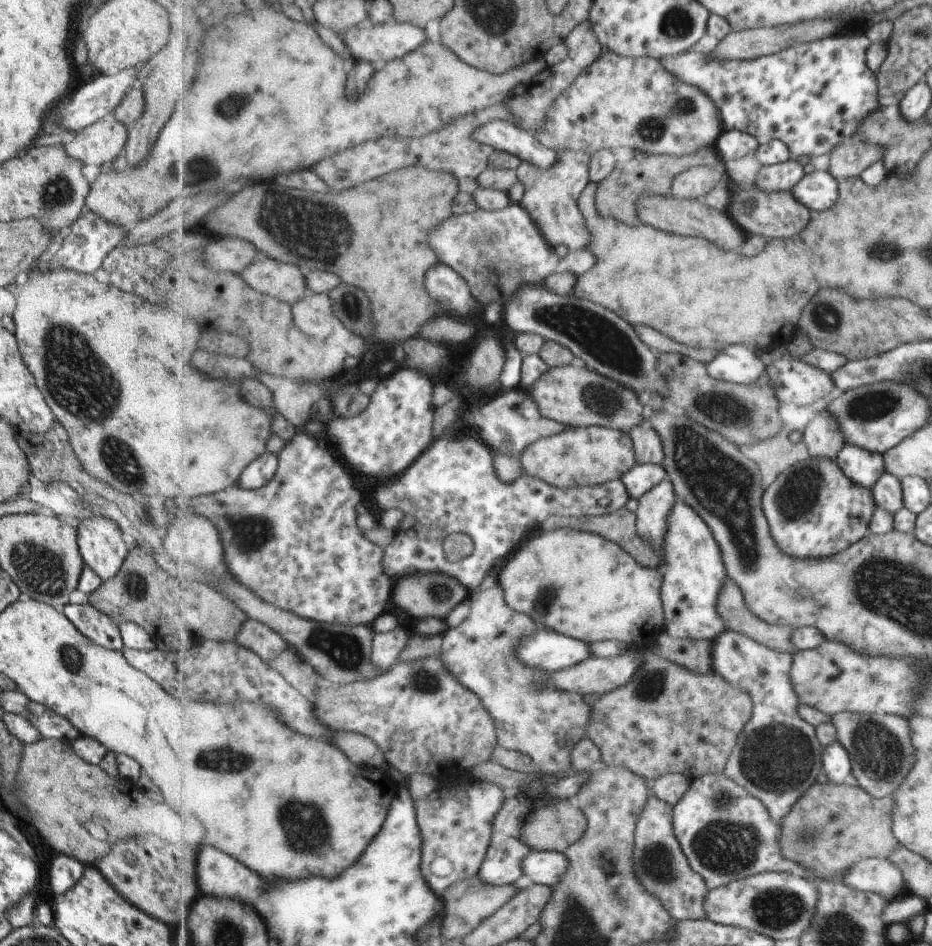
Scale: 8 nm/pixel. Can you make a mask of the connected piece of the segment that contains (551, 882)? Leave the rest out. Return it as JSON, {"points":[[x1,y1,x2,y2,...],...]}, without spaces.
{"points":[[533,850,525,858,523,872,526,880,553,888,565,876,567,866,569,858,565,852]]}

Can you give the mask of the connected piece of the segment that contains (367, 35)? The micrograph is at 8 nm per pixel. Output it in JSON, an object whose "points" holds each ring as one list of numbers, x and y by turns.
{"points":[[392,21,387,24,379,24,369,27,353,27,346,34,346,44,350,57,358,61,385,62,404,59,405,56,417,52,417,48,423,48,429,44,429,38,424,27,419,24,399,23]]}

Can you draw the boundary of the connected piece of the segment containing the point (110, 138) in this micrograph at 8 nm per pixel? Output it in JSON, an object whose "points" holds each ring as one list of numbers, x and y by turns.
{"points":[[112,114,94,121,62,142,63,152,79,160,79,164,108,164,124,150,127,126,116,121]]}

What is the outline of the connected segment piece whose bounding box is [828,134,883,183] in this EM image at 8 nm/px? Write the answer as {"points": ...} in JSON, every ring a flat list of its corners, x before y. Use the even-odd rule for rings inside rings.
{"points":[[857,134,853,140,845,140,833,149,830,156,829,172,840,183,847,178,857,178,876,160,881,159,883,149,869,142,861,142]]}

